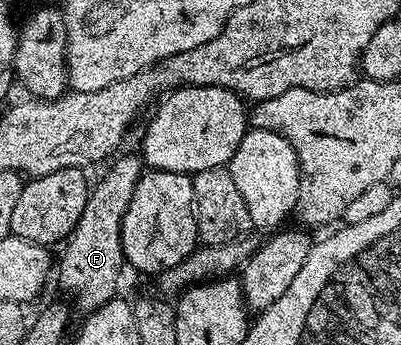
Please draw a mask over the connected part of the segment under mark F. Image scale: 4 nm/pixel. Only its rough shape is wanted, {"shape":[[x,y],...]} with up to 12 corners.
{"shape":[[123,156],[87,194],[57,264],[84,313],[116,295],[121,222],[144,171]]}

